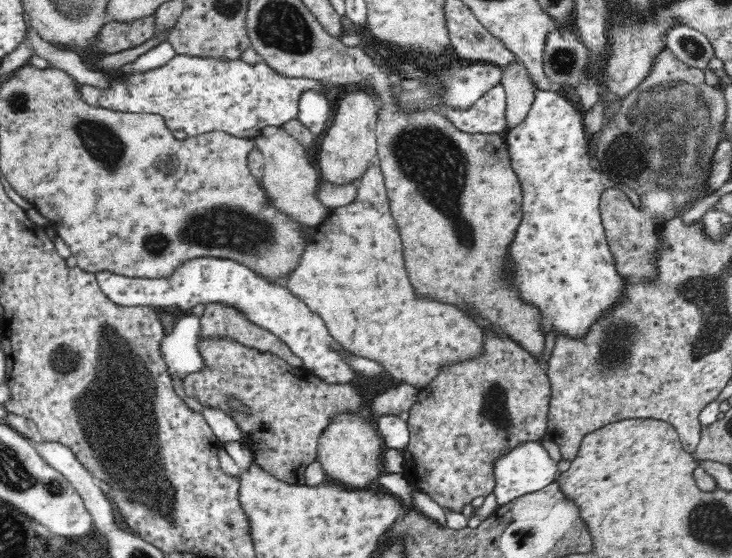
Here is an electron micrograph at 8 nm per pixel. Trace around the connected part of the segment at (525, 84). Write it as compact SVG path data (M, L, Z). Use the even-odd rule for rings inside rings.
M516 57L502 66L501 83L507 96L506 112L514 128L528 117L536 100L537 86L532 81L526 65Z

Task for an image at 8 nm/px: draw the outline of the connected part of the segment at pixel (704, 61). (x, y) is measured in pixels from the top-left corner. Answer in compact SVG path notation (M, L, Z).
M674 28L668 34L668 48L681 64L688 68L708 70L710 60L716 58L714 45L708 37L690 28Z

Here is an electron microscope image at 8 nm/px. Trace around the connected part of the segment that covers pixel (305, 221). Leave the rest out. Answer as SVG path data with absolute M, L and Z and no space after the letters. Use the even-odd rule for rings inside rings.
M266 126L254 138L255 148L264 159L264 170L259 185L265 192L269 203L276 212L283 214L288 221L297 226L318 226L326 219L328 208L318 198L320 188L317 169L312 166L306 147L286 130L278 126Z

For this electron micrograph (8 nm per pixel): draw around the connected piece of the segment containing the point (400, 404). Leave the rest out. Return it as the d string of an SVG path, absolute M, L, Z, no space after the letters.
M402 383L396 388L384 392L374 399L372 410L376 415L397 415L399 410L407 411L419 400L418 394L424 387Z

